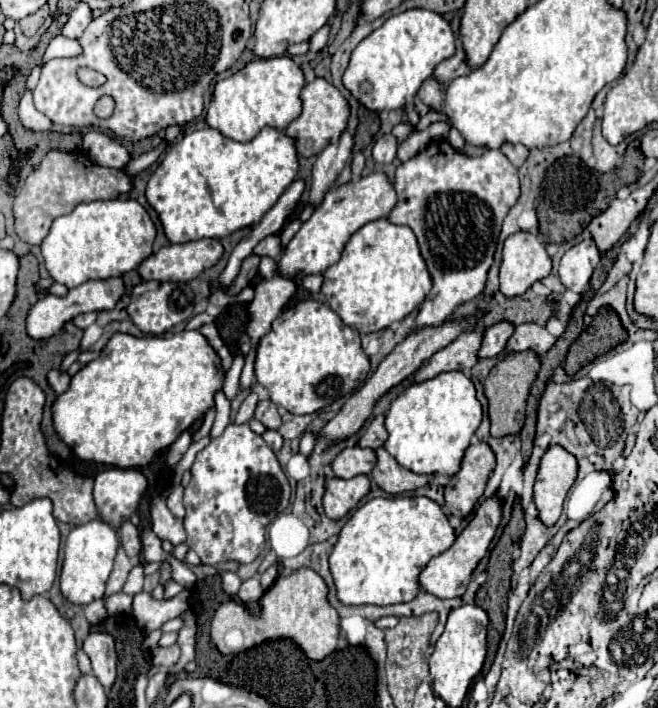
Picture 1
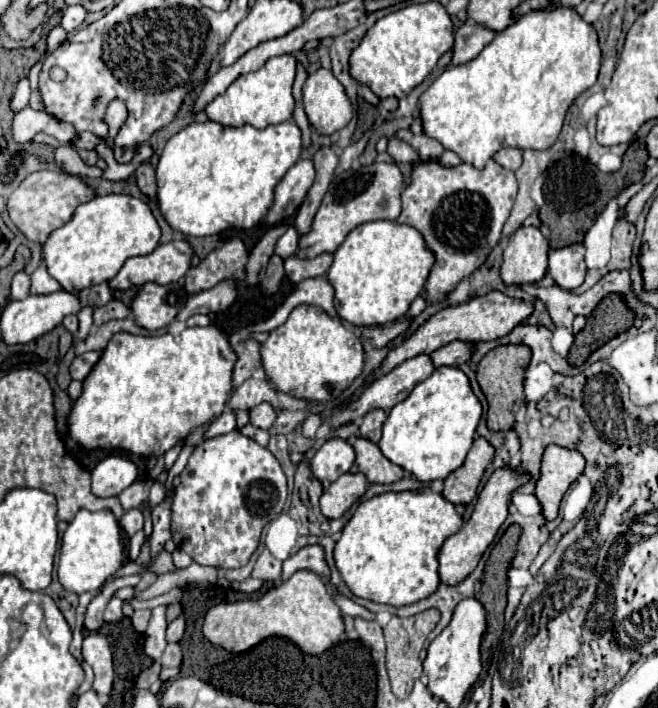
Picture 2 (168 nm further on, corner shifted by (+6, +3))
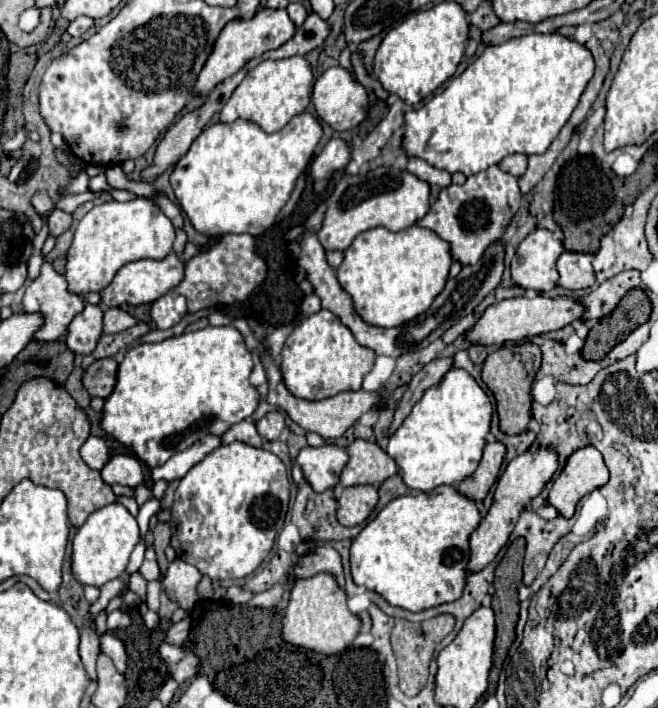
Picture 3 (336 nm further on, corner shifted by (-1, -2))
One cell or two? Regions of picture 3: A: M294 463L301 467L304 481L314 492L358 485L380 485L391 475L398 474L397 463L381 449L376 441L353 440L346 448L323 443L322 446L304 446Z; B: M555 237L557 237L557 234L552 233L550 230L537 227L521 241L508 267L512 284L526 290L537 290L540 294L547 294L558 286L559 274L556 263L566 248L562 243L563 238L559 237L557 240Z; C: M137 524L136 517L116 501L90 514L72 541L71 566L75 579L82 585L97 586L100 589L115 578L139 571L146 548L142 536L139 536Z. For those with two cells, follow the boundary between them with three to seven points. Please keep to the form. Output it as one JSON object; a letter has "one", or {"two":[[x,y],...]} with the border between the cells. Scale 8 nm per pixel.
{"A":{"two":[[346,448],[347,461],[338,476],[339,487]]},"B":"one","C":{"two":[[142,539],[130,553],[124,567],[124,575]]}}

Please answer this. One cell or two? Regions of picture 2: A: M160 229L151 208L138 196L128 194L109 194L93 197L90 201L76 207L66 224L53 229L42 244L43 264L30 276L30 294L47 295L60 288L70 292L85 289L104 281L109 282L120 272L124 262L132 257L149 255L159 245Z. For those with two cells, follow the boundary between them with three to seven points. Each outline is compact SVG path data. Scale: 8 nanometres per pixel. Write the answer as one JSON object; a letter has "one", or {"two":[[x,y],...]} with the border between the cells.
{"A":{"two":[[43,263],[47,272],[61,287]]}}

